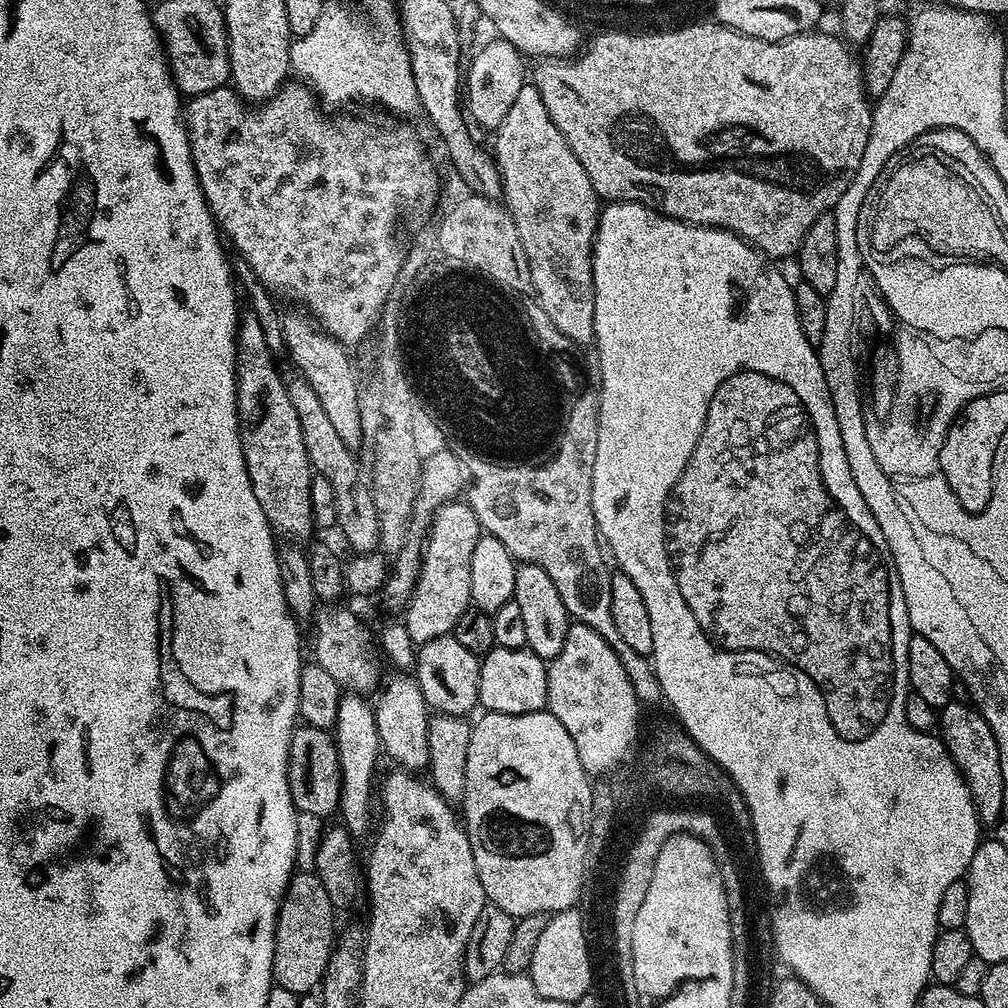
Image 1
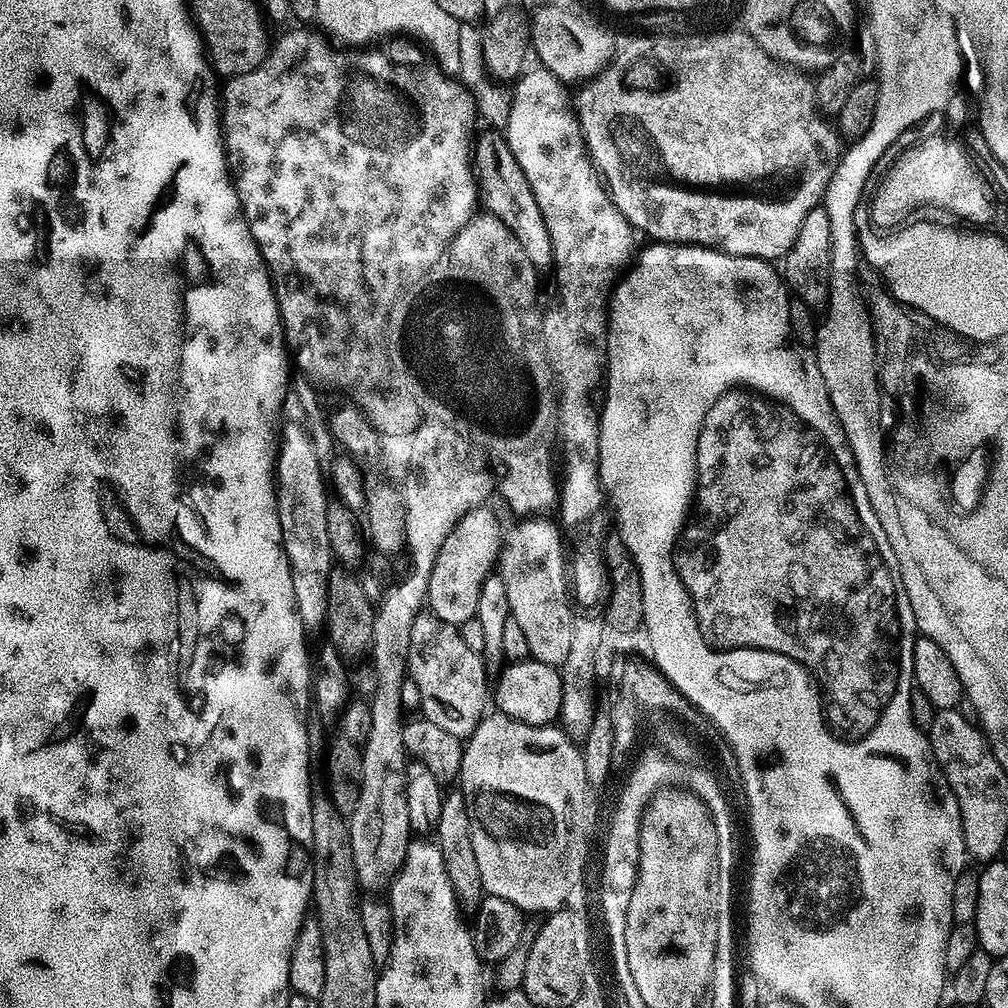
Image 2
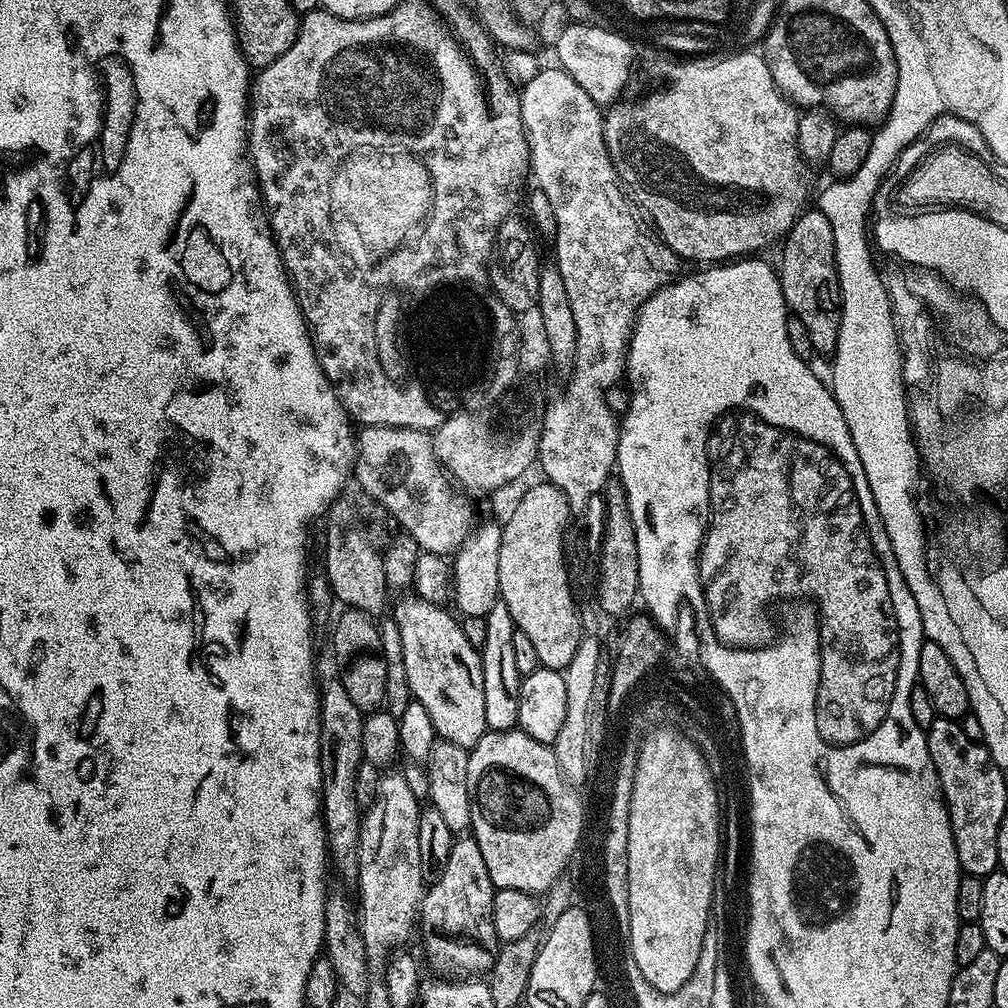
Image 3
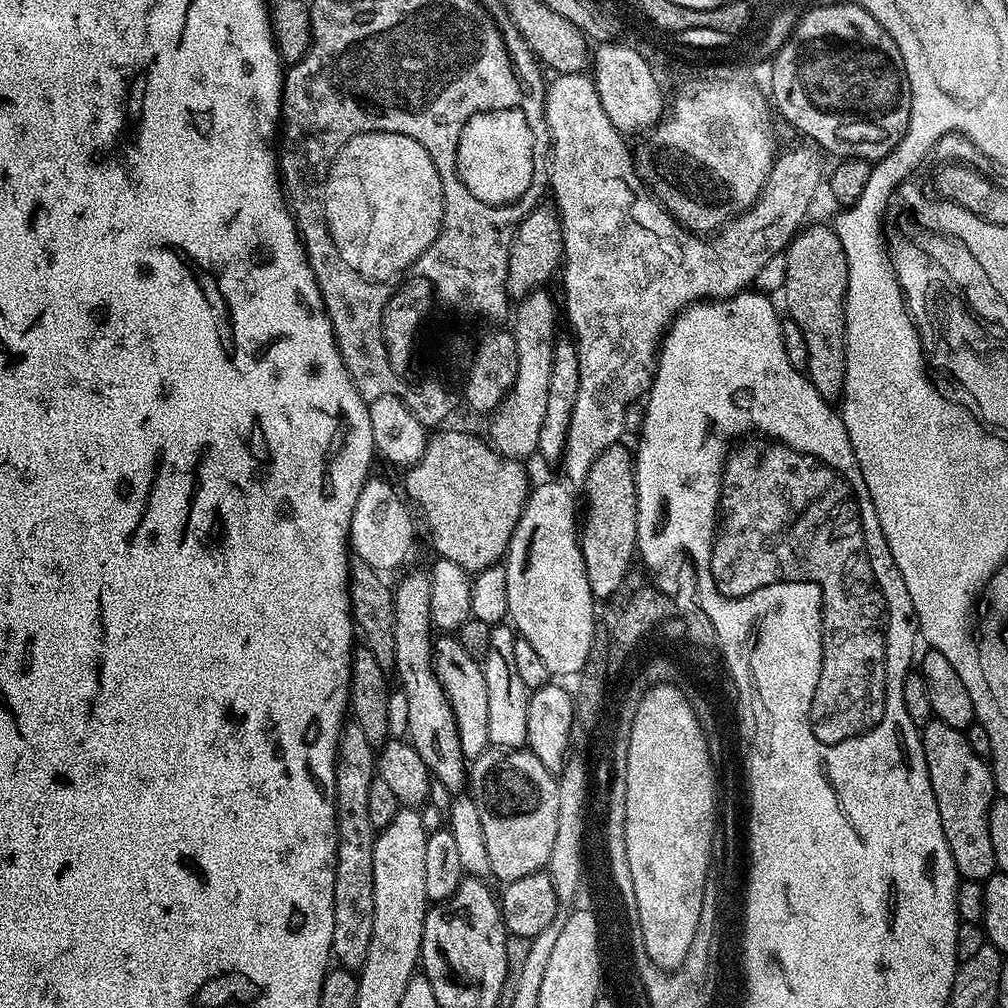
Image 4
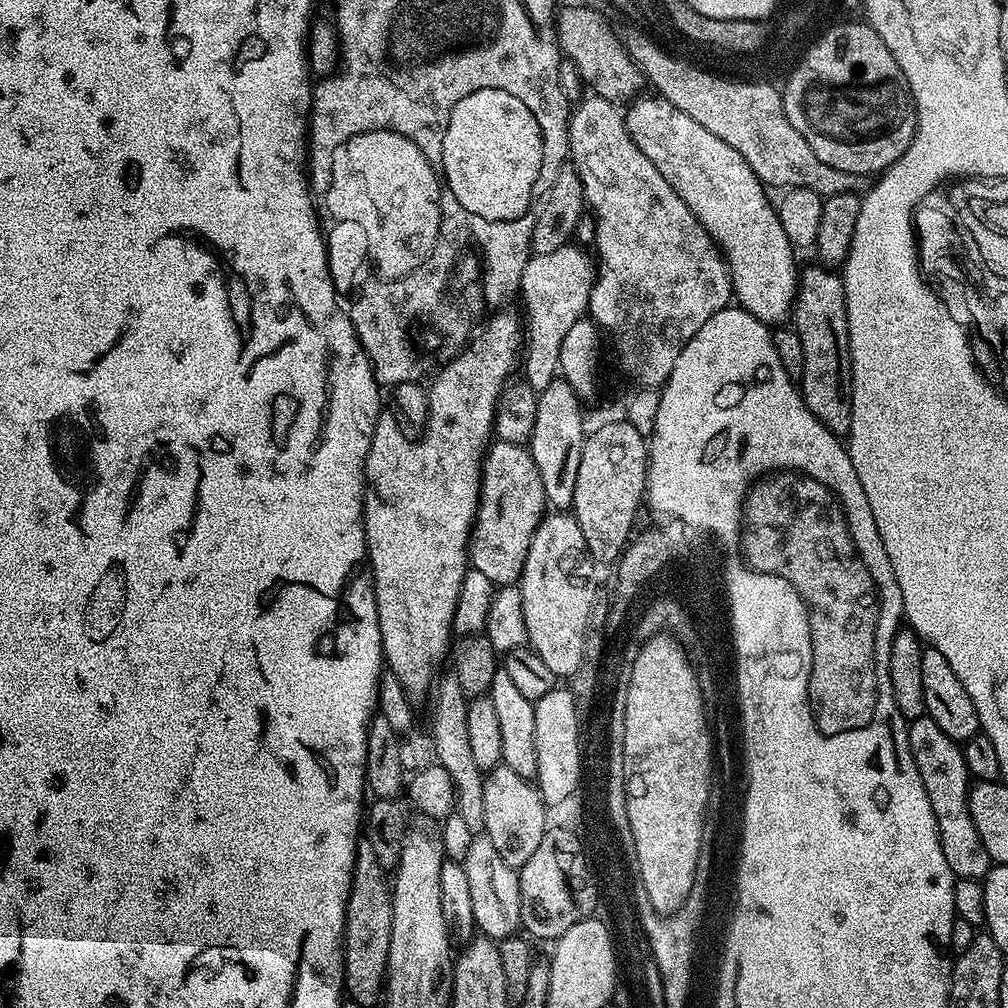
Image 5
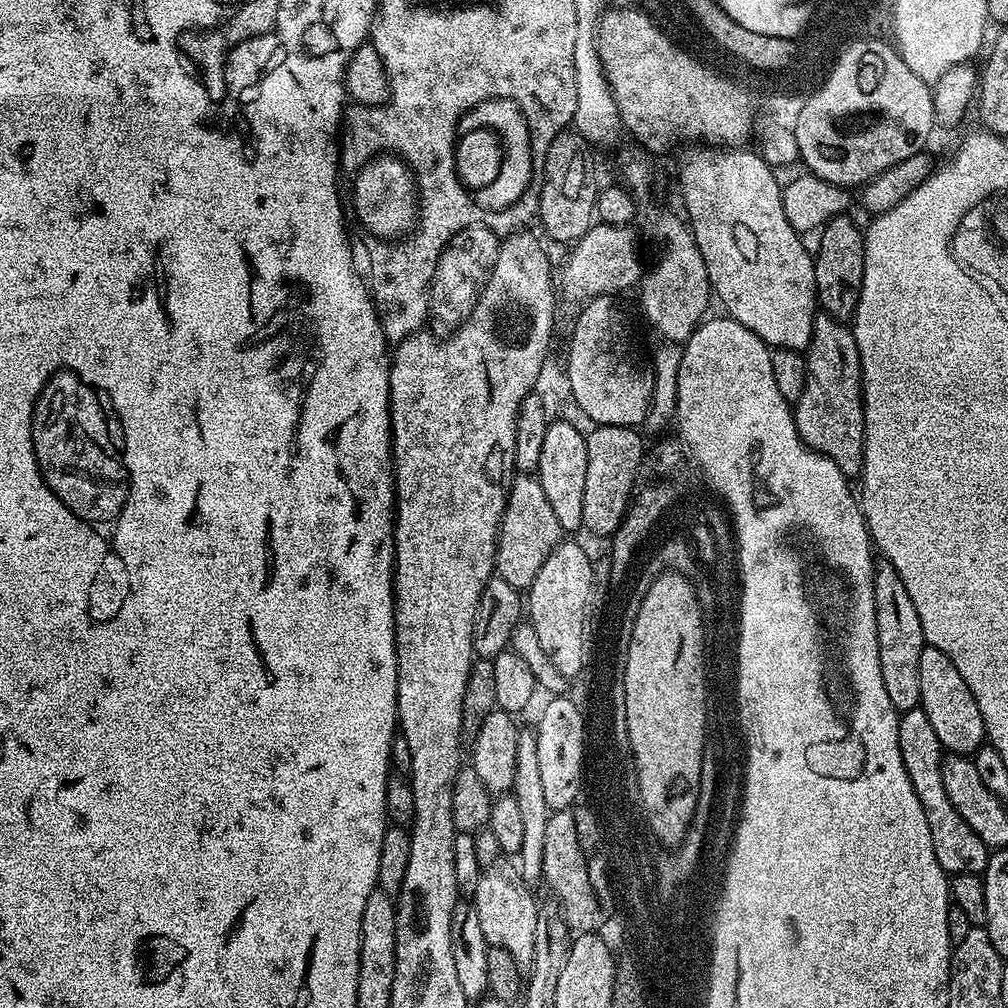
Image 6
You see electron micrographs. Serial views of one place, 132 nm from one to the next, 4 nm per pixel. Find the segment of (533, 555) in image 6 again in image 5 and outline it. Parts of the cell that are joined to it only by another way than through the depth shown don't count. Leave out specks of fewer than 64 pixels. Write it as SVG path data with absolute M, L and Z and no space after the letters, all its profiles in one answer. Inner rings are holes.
M496 440L482 461L480 505L476 523L472 525L472 538L468 541L471 567L486 574L497 586L516 584L524 569L530 542L548 507L546 490L542 490L542 478L538 466L534 466L531 451L522 444Z

